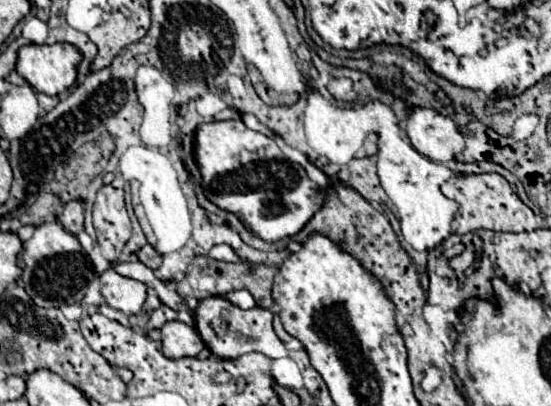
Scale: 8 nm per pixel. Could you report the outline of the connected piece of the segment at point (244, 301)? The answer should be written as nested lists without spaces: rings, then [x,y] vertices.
[[[241,289],[241,291],[235,291],[235,293],[229,293],[229,295],[225,295],[233,305],[239,305],[241,309],[253,309],[253,307],[257,307],[257,303],[255,303],[255,299],[251,297],[251,293],[249,291],[245,291],[245,289]]]

